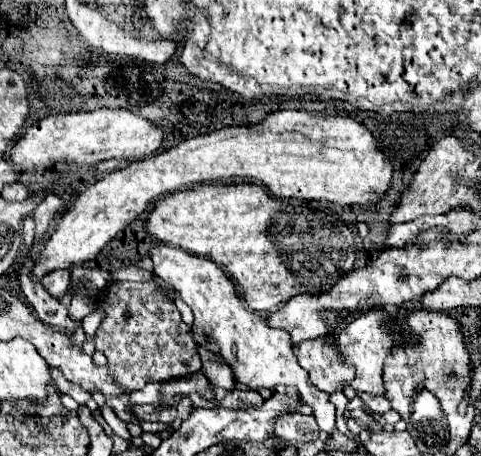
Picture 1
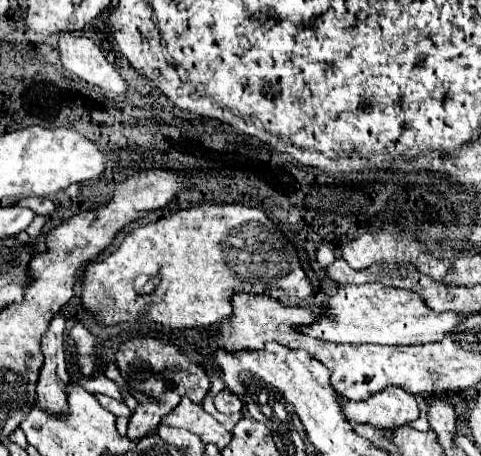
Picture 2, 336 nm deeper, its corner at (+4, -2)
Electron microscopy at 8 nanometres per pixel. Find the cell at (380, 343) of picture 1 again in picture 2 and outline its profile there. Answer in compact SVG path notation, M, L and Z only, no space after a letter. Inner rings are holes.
M389 387L369 401L347 401L343 399L343 411L349 421L367 423L383 431L387 439L391 439L391 431L403 425L411 425L419 419L417 399L405 393L399 387Z

